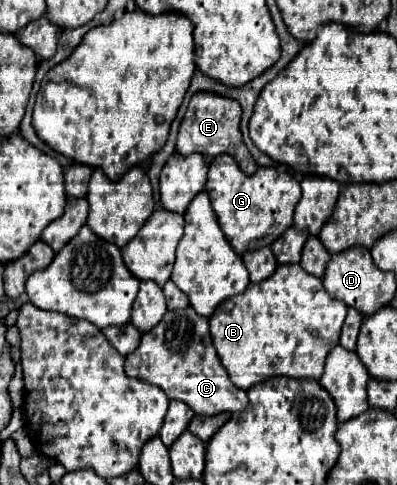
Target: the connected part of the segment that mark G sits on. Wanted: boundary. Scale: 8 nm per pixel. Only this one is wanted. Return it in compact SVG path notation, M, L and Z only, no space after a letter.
M221 154L211 160L205 192L211 198L217 222L237 254L267 248L293 224L293 212L299 202L299 180L281 168L259 168L253 176L239 170L235 158Z

